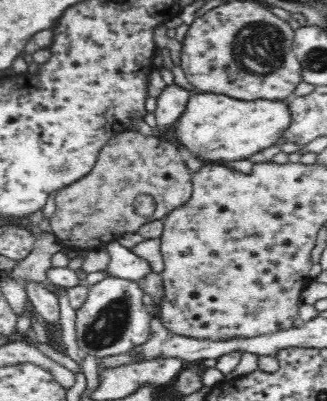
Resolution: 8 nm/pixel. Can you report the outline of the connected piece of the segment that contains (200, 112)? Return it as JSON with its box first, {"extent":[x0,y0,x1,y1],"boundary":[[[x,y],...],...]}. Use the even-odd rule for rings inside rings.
{"extent":[175,92,291,161],"boundary":[[[201,92],[191,95],[175,125],[183,148],[203,161],[240,161],[275,145],[291,124],[288,100],[254,99],[244,101],[227,95]]]}

